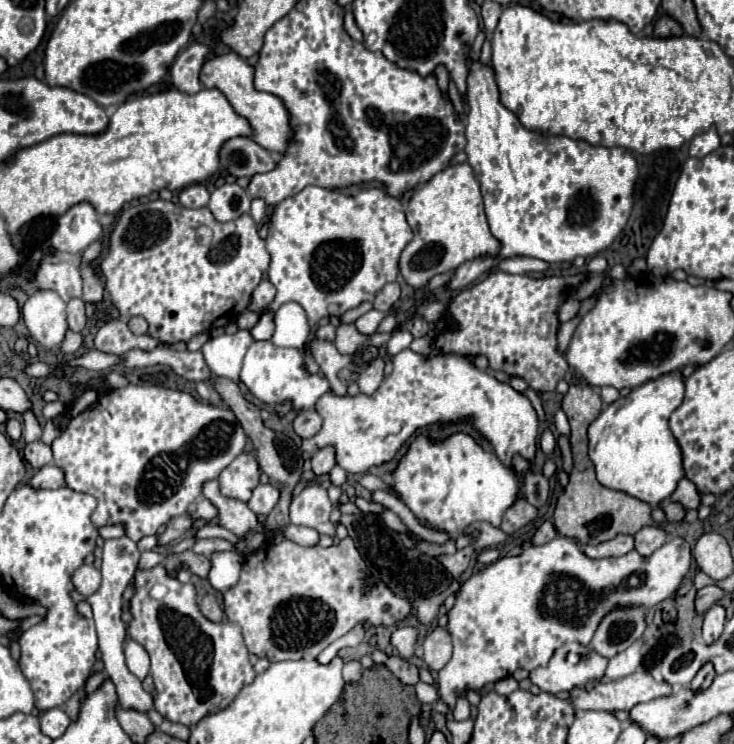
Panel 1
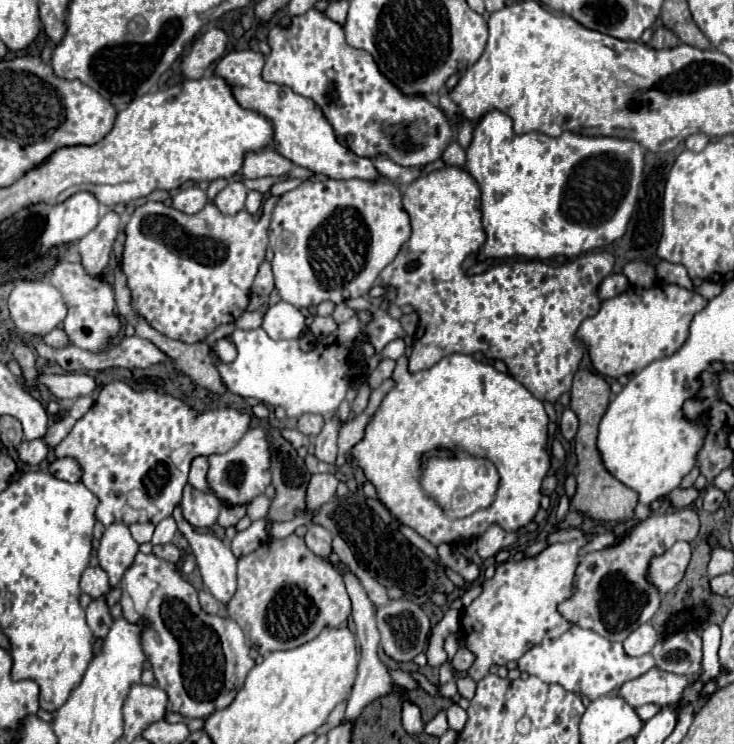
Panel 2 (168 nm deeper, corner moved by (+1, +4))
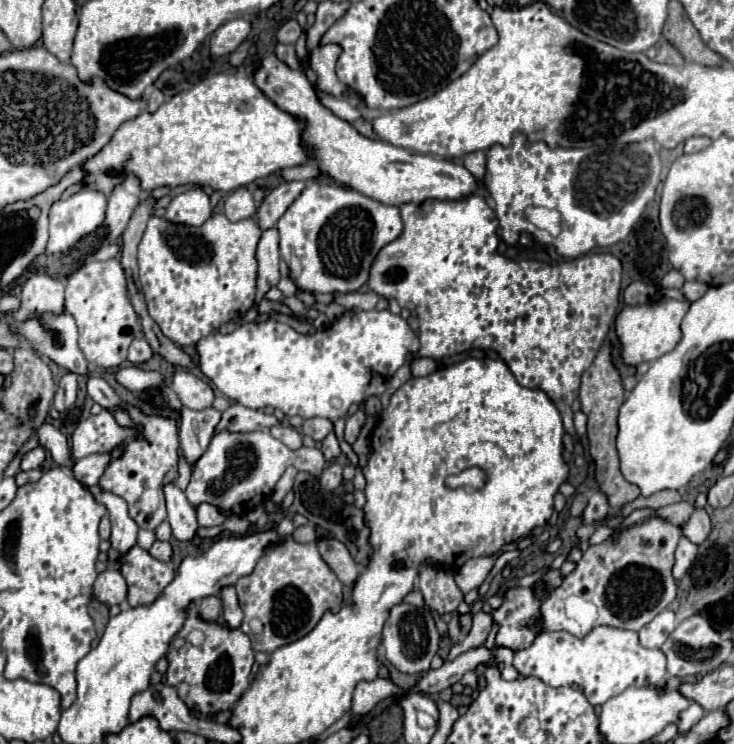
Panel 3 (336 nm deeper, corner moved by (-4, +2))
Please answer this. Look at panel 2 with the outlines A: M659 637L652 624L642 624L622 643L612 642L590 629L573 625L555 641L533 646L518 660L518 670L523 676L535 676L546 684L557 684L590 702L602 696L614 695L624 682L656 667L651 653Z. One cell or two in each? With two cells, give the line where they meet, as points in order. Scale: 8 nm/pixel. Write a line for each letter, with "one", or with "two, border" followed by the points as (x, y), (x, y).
A: two, border (622, 642), (623, 651), (629, 656), (650, 654)

